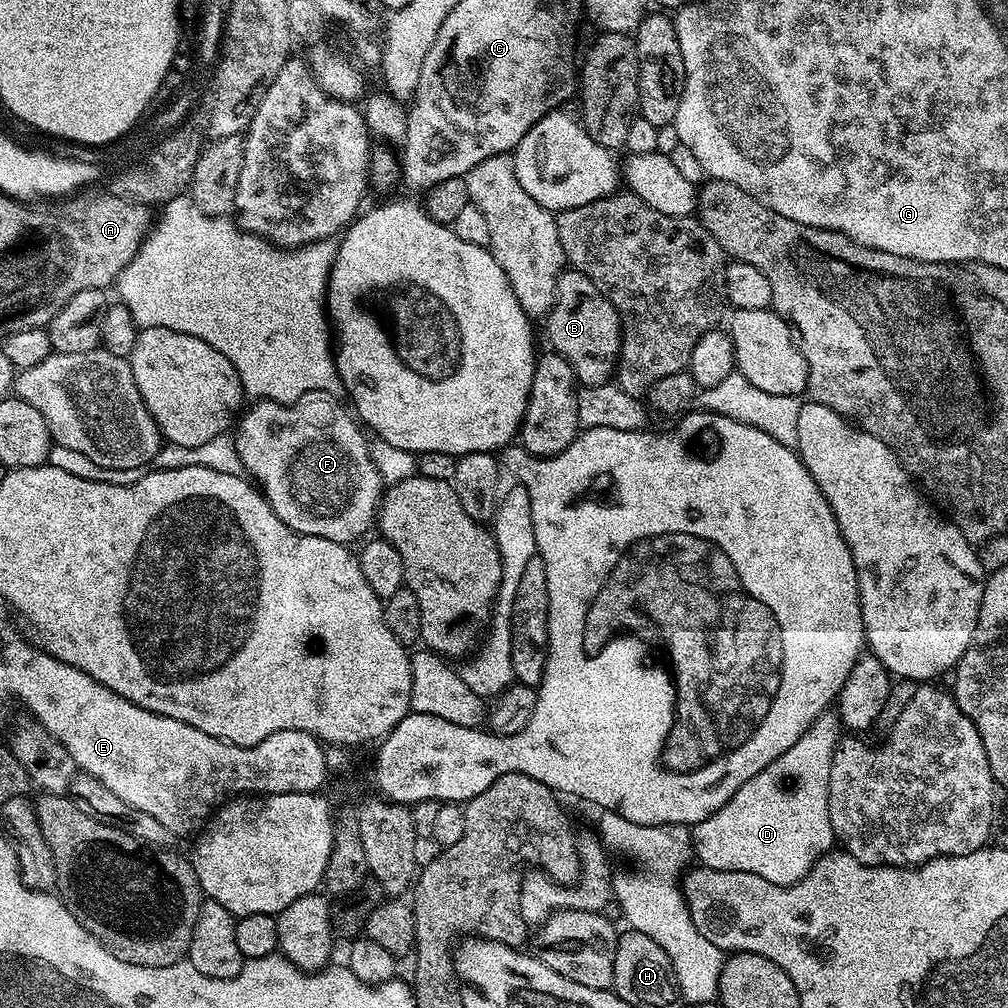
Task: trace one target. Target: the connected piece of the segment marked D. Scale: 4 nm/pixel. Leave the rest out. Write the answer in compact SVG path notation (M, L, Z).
M829 710L820 715L811 726L770 766L766 766L750 782L746 782L708 820L690 828L690 848L695 859L705 868L714 870L738 870L746 874L758 874L766 882L797 884L827 852L833 851L834 837L830 826L830 762L836 753L836 745L842 739L840 717Z

